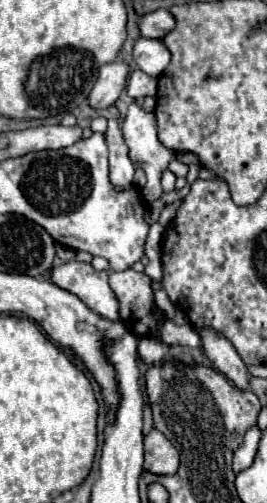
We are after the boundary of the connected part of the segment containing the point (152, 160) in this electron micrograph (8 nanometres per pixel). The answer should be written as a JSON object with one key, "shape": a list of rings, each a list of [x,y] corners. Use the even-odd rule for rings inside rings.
{"shape":[[[132,103],[128,107],[128,113],[124,117],[124,123],[122,123],[122,133],[126,137],[126,145],[130,147],[130,159],[136,163],[136,165],[142,165],[146,177],[148,177],[148,183],[146,187],[142,189],[142,195],[148,203],[152,201],[158,201],[162,197],[162,187],[160,187],[160,175],[162,171],[168,167],[168,163],[172,159],[176,159],[176,151],[164,147],[158,139],[158,125],[156,125],[156,115],[152,111],[144,111],[144,107],[140,103]]]}

